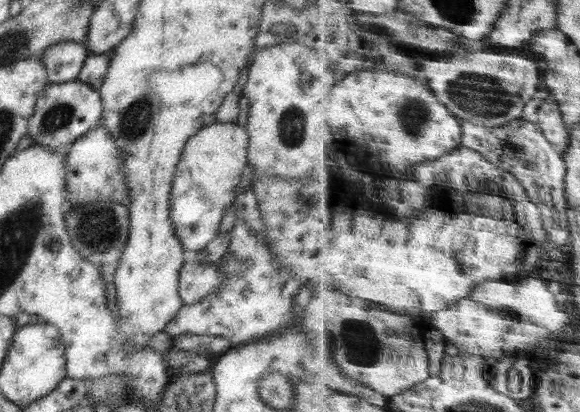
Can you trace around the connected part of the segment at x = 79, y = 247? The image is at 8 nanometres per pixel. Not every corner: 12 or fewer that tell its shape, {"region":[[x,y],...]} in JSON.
{"region":[[69,207],[70,241],[112,285],[127,245],[129,207]]}

